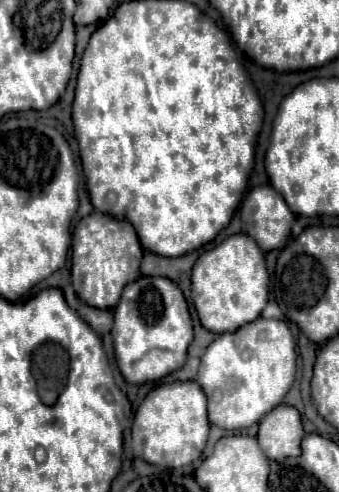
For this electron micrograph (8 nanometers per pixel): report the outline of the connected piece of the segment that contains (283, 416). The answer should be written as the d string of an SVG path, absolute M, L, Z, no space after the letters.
M279 405L259 423L257 441L263 453L271 461L285 461L287 457L299 455L299 445L303 439L301 415L291 405Z

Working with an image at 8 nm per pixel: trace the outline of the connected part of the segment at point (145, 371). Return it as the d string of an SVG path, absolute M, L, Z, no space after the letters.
M139 277L127 285L115 307L111 337L119 371L127 383L155 383L181 369L187 359L187 347L193 341L193 321L179 285L165 277Z

